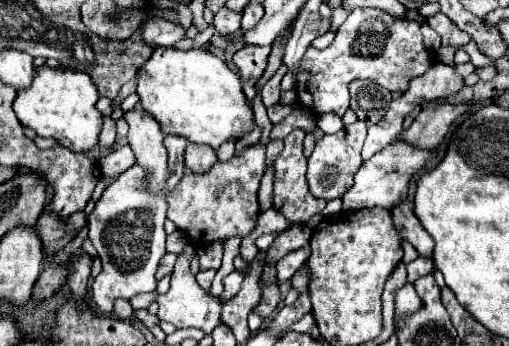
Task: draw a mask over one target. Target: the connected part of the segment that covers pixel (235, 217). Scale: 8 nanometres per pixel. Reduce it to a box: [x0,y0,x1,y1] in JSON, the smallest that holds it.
[168,143,266,245]

